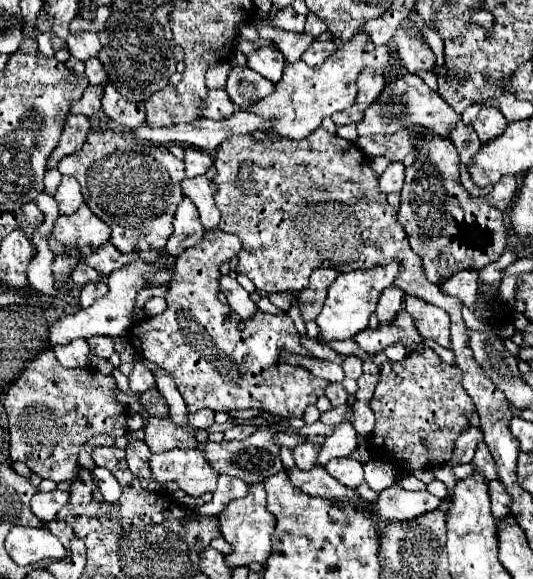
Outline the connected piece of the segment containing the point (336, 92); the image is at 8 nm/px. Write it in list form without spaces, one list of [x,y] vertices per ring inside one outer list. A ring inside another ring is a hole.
[[[358,31],[350,43],[342,45],[332,53],[320,69],[308,67],[304,61],[296,61],[294,65],[286,65],[284,77],[276,83],[276,89],[272,95],[264,97],[262,101],[254,103],[248,111],[262,115],[264,119],[274,117],[276,123],[270,131],[256,131],[256,139],[268,137],[270,133],[278,133],[282,137],[290,139],[304,139],[310,137],[318,127],[324,117],[330,117],[338,111],[344,111],[354,105],[356,97],[356,79],[358,75],[368,67],[378,73],[386,73],[392,63],[392,51],[388,45],[380,45],[374,51],[366,51],[368,43],[368,33]]]

